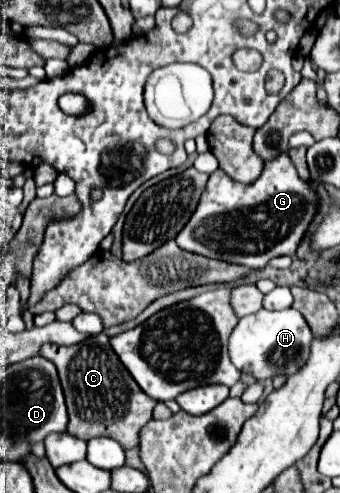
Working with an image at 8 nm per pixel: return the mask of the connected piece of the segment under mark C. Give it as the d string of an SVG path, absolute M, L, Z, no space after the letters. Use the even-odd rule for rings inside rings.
M104 333L88 337L88 341L72 347L44 345L44 349L40 349L40 355L50 359L60 373L70 419L66 433L84 441L94 437L112 437L124 449L138 445L140 429L152 419L156 401L138 387L138 383L112 351Z

